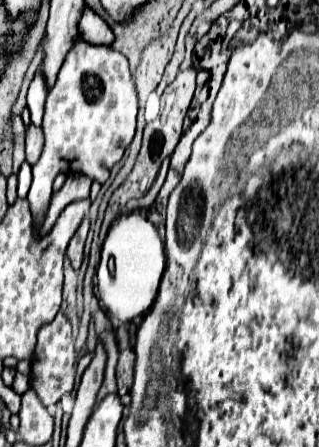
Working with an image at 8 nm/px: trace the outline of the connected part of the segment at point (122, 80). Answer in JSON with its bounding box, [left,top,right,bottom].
[26,39,136,239]

